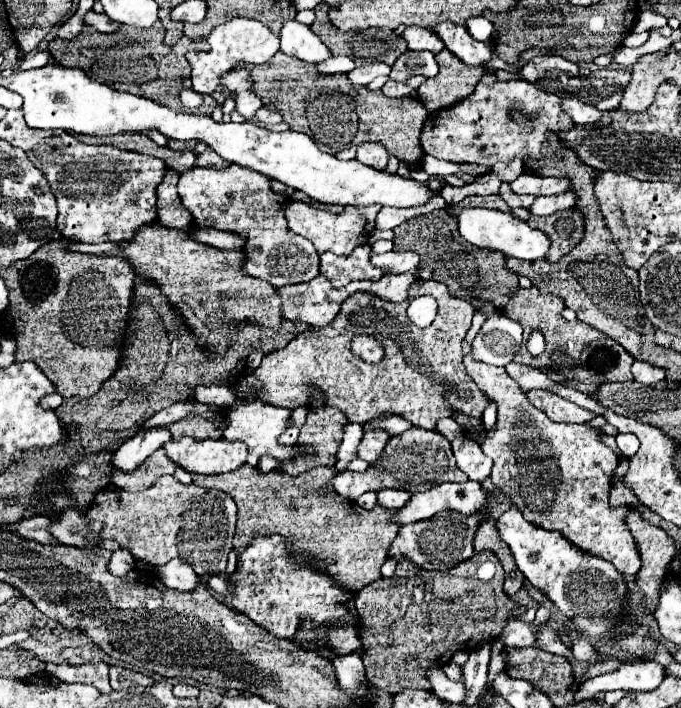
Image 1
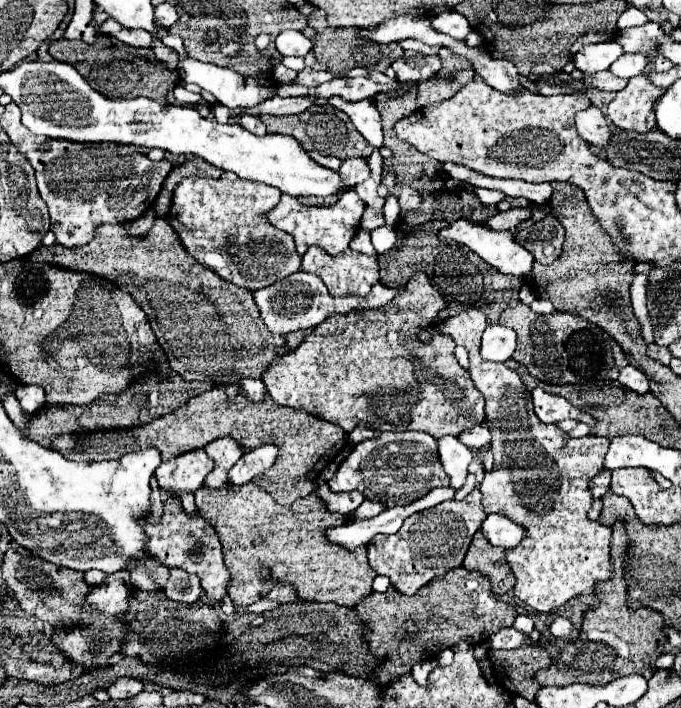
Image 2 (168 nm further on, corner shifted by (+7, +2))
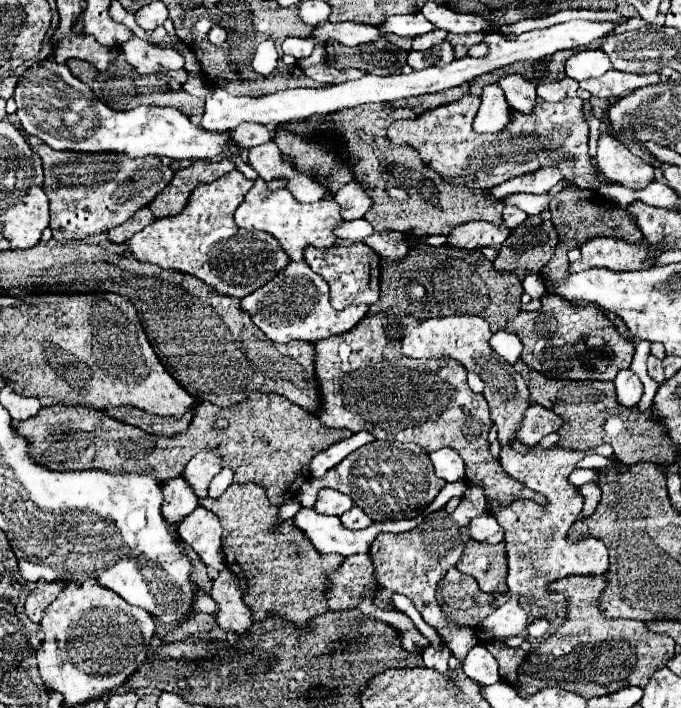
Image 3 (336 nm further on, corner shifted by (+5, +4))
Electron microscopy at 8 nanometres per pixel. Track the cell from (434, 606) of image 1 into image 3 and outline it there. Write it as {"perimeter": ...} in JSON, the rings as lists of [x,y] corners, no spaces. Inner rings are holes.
{"perimeter":[[[449,569],[439,583],[439,599],[443,613],[457,625],[467,625],[477,629],[477,625],[495,611],[493,595],[483,593],[475,585],[473,577]]]}

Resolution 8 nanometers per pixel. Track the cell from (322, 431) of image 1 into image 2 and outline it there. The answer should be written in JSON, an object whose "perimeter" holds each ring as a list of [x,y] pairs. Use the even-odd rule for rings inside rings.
{"perimeter":[[[217,385],[211,391],[205,391],[201,397],[189,399],[185,407],[179,407],[169,415],[153,419],[147,425],[107,433],[91,433],[85,437],[71,437],[65,433],[55,439],[51,449],[59,451],[71,461],[101,461],[121,457],[133,451],[133,447],[141,449],[153,445],[159,447],[163,459],[171,459],[173,455],[179,455],[183,451],[201,449],[213,439],[219,439],[221,435],[241,439],[241,443],[245,443],[245,451],[269,441],[275,441],[279,445],[275,465],[265,475],[253,479],[253,483],[265,489],[279,505],[285,507],[301,497],[307,497],[313,491],[313,483],[319,479],[323,467],[331,463],[349,443],[347,433],[341,427],[317,419],[307,411],[281,407],[273,403],[269,395],[265,397],[265,401],[253,403],[247,397],[243,397],[235,385],[229,385],[229,389],[227,385]]]}

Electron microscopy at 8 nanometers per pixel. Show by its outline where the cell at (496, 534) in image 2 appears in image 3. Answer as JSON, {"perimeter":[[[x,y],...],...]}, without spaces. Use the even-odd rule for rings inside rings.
{"perimeter":[[[483,513],[475,519],[471,519],[471,533],[469,537],[473,541],[481,541],[481,543],[499,543],[503,541],[503,527],[499,527],[499,523],[495,521],[495,517],[491,513]]]}

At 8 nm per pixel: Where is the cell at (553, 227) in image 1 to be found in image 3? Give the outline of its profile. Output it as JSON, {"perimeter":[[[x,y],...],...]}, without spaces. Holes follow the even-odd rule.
{"perimeter":[[[551,221],[539,225],[519,225],[499,247],[493,267],[501,273],[515,273],[521,281],[529,273],[539,273],[555,253],[557,231]]]}

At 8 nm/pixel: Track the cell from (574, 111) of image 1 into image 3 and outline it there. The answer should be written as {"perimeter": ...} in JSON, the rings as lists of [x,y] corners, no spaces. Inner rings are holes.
{"perimeter":[[[601,133],[599,137],[597,163],[609,183],[617,183],[637,191],[645,189],[651,181],[655,181],[655,165],[639,159],[607,133]]]}

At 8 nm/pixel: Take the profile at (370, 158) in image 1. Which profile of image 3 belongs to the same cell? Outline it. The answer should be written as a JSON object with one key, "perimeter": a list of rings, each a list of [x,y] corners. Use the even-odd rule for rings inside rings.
{"perimeter":[[[351,181],[343,189],[339,189],[339,193],[335,193],[333,199],[339,203],[341,215],[343,215],[345,221],[363,219],[363,215],[371,209],[371,199],[363,191],[359,181]]]}

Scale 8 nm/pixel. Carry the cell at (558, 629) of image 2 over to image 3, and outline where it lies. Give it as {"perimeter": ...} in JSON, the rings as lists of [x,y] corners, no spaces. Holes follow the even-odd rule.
{"perimeter":[[[535,619],[529,627],[527,627],[527,635],[529,637],[543,637],[549,631],[549,623],[545,619]]]}

